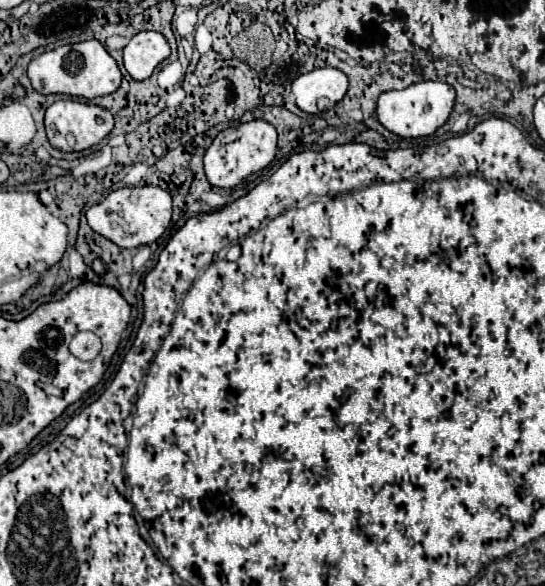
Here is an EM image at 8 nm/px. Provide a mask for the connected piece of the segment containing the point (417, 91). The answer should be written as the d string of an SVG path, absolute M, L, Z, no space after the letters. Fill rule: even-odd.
M422 81L410 85L402 91L386 91L378 97L376 103L376 119L390 131L404 139L412 137L428 137L438 127L442 127L454 105L454 89L442 81Z

